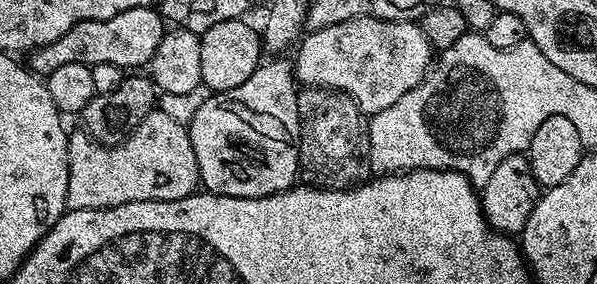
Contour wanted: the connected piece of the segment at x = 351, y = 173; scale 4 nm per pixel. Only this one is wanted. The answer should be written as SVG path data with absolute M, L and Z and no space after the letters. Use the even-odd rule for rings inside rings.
M325 87L298 92L298 169L303 184L346 191L371 174L370 125L351 95Z

